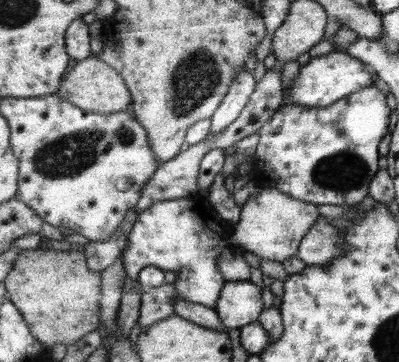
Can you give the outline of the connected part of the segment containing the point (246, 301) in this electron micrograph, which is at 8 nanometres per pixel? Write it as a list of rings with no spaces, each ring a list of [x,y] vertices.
[[[227,281],[216,304],[224,330],[255,322],[263,310],[262,290],[251,281]]]

